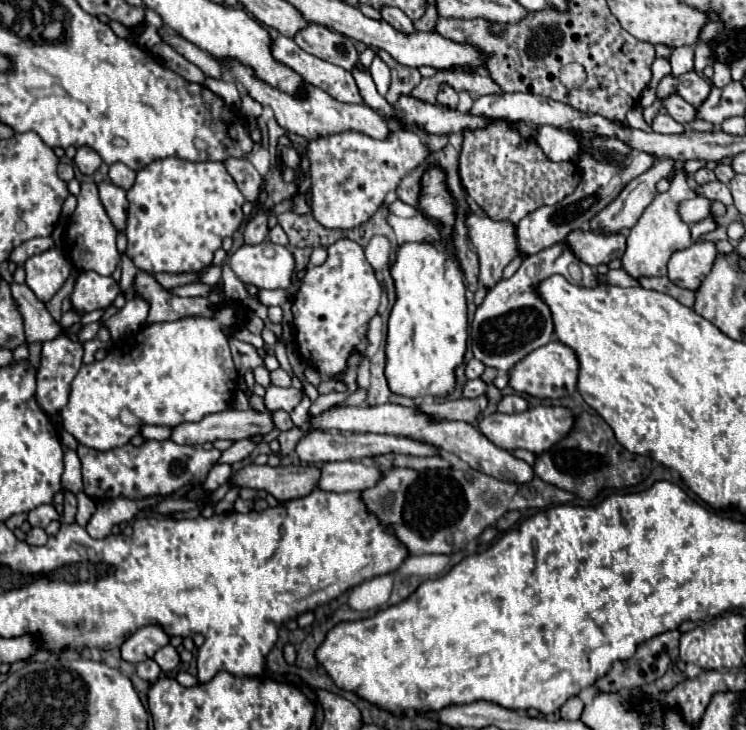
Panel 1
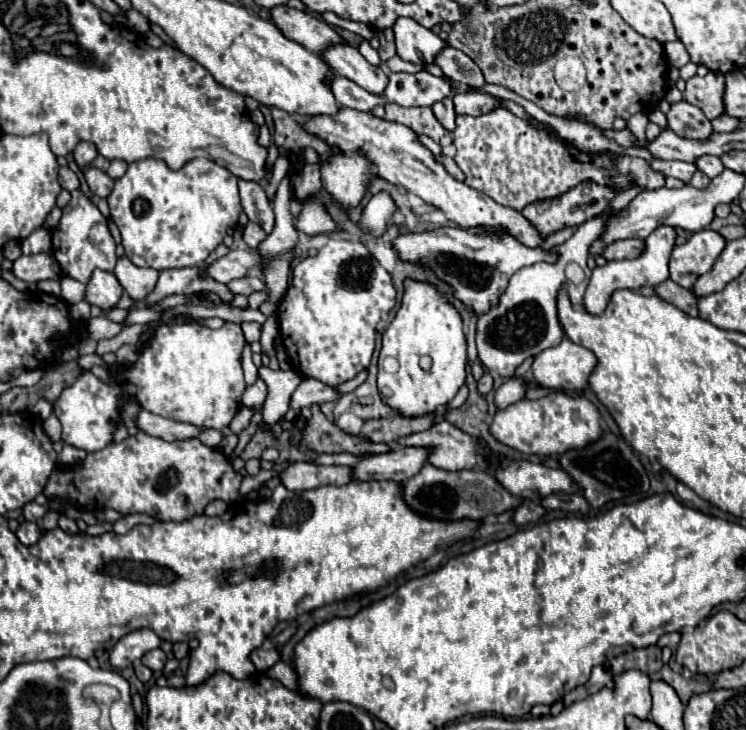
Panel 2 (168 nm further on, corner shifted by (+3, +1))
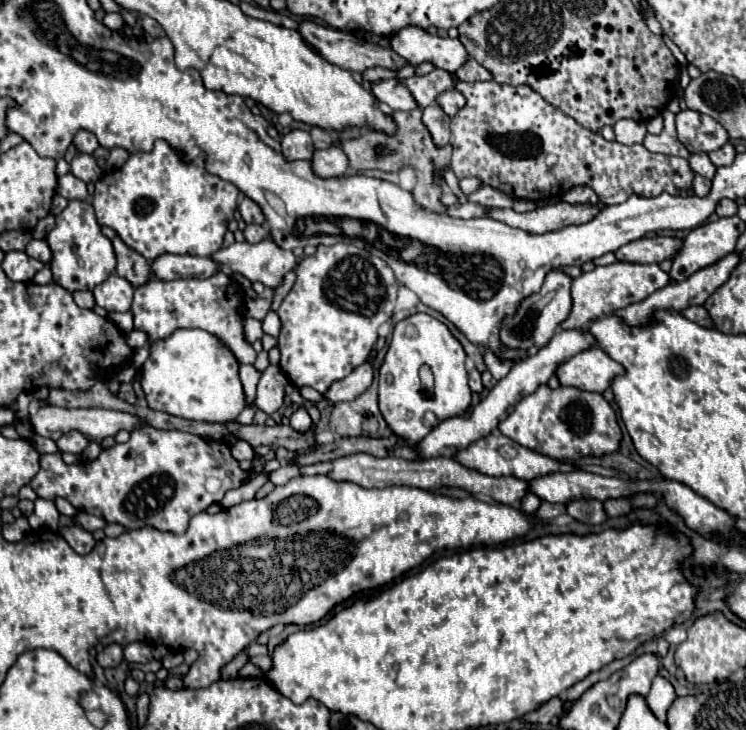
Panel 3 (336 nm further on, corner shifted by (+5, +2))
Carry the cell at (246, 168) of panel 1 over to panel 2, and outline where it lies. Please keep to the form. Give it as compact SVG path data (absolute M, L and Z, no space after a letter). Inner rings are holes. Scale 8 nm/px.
M242 178L238 182L238 188L240 188L242 208L244 208L246 216L252 222L260 224L266 234L270 234L270 230L274 230L274 212L264 194L264 188L258 182L246 182Z

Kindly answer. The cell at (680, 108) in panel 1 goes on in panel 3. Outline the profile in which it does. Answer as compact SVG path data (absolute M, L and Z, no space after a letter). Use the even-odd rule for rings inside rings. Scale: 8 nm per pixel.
M690 109L676 115L676 129L678 139L690 153L710 153L728 143L728 133L718 121Z

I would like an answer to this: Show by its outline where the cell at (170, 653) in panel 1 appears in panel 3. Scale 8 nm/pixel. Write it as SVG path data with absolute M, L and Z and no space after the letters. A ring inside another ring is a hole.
M134 641L124 647L124 659L128 663L148 663L152 659L150 645L144 641Z

